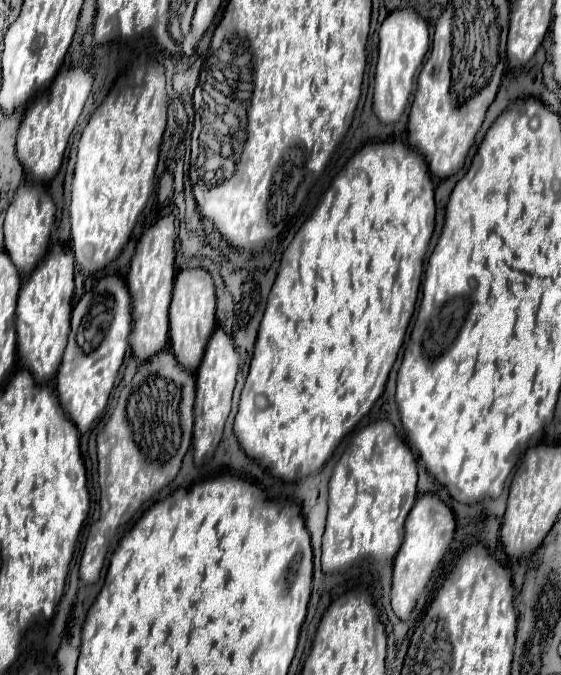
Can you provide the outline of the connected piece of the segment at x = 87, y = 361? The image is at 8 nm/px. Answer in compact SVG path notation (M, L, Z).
M116 274L104 276L90 290L86 300L80 300L72 310L72 330L64 350L62 364L56 374L56 392L62 408L76 424L78 432L86 432L92 422L104 412L114 380L128 348L128 334L132 328L130 292L124 280Z

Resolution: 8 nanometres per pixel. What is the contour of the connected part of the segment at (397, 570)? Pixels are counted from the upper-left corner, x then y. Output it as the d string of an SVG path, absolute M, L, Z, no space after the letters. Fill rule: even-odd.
M424 494L416 500L414 508L406 518L406 534L404 542L394 558L394 578L392 578L392 610L400 620L408 620L416 598L426 588L432 572L438 568L442 556L446 554L452 536L454 536L454 514L452 510L436 496Z

